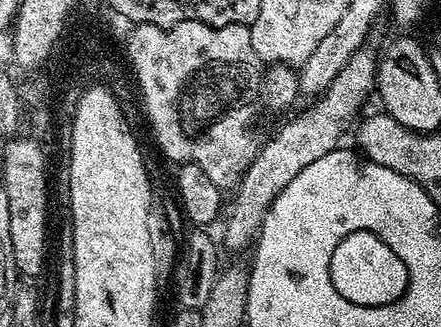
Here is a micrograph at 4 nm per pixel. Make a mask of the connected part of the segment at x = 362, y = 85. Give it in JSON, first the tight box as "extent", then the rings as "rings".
{"extent":[222,47,378,253],"rings":[[[365,47],[359,49],[354,55],[350,55],[350,61],[346,63],[346,67],[342,67],[342,71],[338,71],[334,83],[330,83],[330,87],[324,90],[322,96],[313,100],[316,102],[309,109],[302,110],[293,121],[286,122],[265,145],[263,142],[257,148],[256,156],[253,157],[248,168],[240,174],[240,180],[234,186],[236,194],[232,197],[232,207],[229,211],[227,208],[226,211],[228,219],[224,223],[224,241],[222,237],[222,245],[225,250],[228,248],[230,252],[236,253],[239,249],[246,248],[248,244],[249,248],[259,238],[260,228],[264,226],[264,220],[274,203],[274,199],[288,186],[290,179],[294,179],[294,175],[298,175],[298,171],[310,167],[310,163],[315,163],[316,160],[322,159],[322,155],[326,155],[330,151],[337,149],[341,142],[343,142],[340,140],[343,139],[344,132],[348,129],[348,124],[352,120],[355,122],[361,116],[360,108],[367,103],[368,96],[373,96],[376,88],[378,57],[377,54],[372,54],[370,49]]]}

